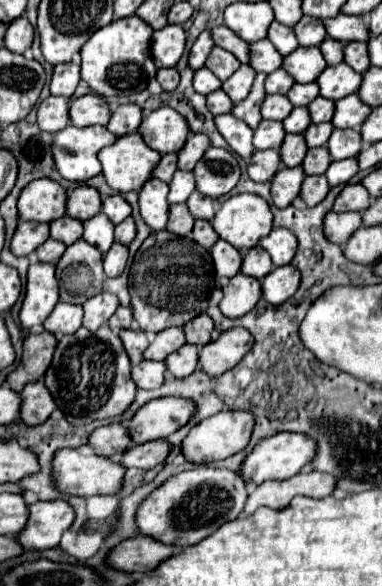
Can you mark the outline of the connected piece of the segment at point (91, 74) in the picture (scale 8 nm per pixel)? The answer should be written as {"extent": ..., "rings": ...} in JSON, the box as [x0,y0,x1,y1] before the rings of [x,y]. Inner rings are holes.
{"extent":[80,16,156,96],"rings":[[[138,16],[120,18],[96,30],[80,50],[80,78],[98,96],[130,96],[142,92],[156,76],[156,66],[150,54],[150,36],[152,28]]]}

